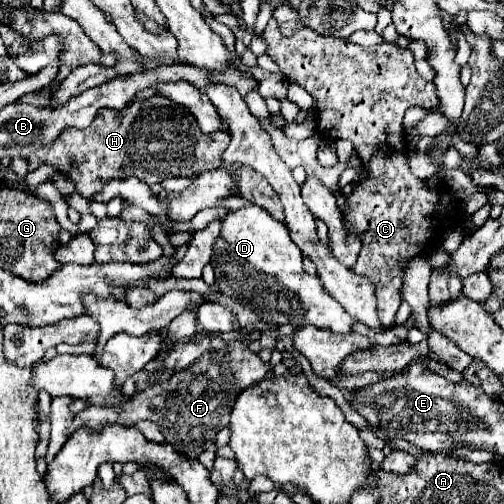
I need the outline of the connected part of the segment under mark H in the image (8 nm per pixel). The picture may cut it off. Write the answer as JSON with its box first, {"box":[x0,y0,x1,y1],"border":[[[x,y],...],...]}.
{"box":[28,97,286,223],"border":[[[150,97],[146,101],[130,101],[124,109],[100,109],[96,119],[86,129],[64,129],[56,141],[46,145],[46,151],[34,151],[28,157],[28,171],[38,169],[40,165],[52,165],[60,173],[66,173],[76,187],[76,193],[90,199],[96,191],[104,187],[102,175],[108,179],[138,177],[146,185],[160,183],[168,177],[192,177],[202,171],[216,167],[228,169],[234,177],[234,193],[250,203],[266,209],[276,221],[286,223],[284,207],[278,193],[246,165],[230,165],[222,161],[222,153],[230,143],[226,131],[202,133],[196,119],[188,109],[168,101],[166,97]]]}

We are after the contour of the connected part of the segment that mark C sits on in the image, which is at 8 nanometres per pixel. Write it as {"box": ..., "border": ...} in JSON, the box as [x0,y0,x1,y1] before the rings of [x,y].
{"box":[264,17,456,327],"border":[[[274,17],[268,21],[264,29],[264,37],[268,43],[266,53],[282,69],[286,79],[302,85],[318,101],[316,129],[322,135],[328,135],[330,139],[352,141],[354,151],[362,159],[362,165],[368,175],[364,181],[358,183],[358,187],[354,187],[352,195],[348,197],[350,209],[344,215],[348,217],[348,229],[352,229],[352,233],[356,233],[362,239],[362,251],[354,271],[364,277],[372,277],[372,281],[376,281],[378,317],[384,327],[392,327],[394,315],[402,301],[404,263],[424,255],[426,243],[436,239],[436,229],[440,229],[442,223],[446,223],[450,217],[456,215],[452,207],[446,207],[442,203],[438,185],[430,185],[426,179],[418,179],[416,175],[410,173],[409,157],[406,153],[406,137],[404,137],[404,125],[402,125],[404,113],[414,105],[428,107],[428,109],[436,107],[438,105],[436,85],[424,81],[418,75],[414,67],[414,55],[410,49],[396,49],[396,45],[390,45],[390,43],[376,45],[376,47],[360,47],[344,39],[322,37],[308,27],[296,31],[290,37],[284,37]]]}

